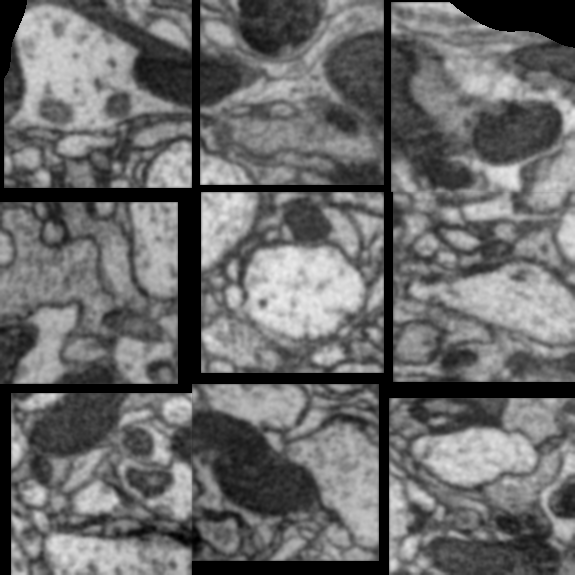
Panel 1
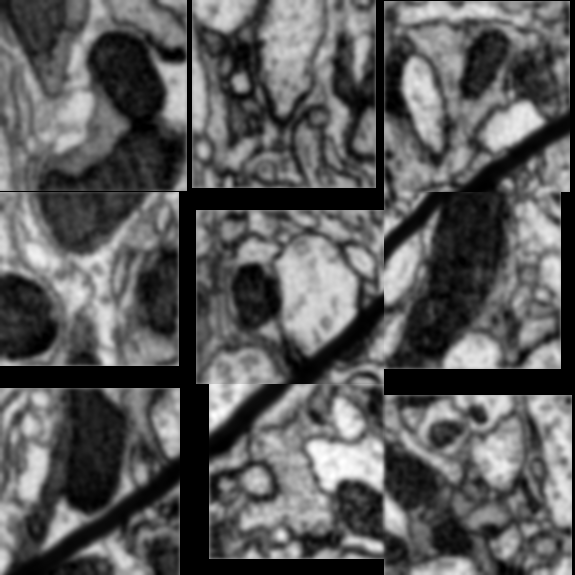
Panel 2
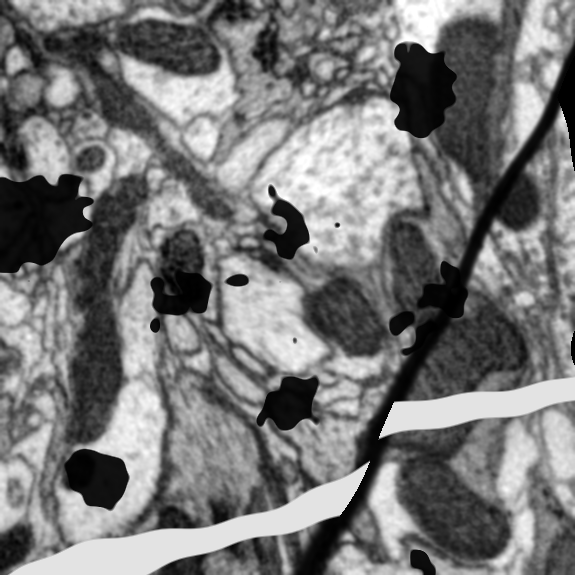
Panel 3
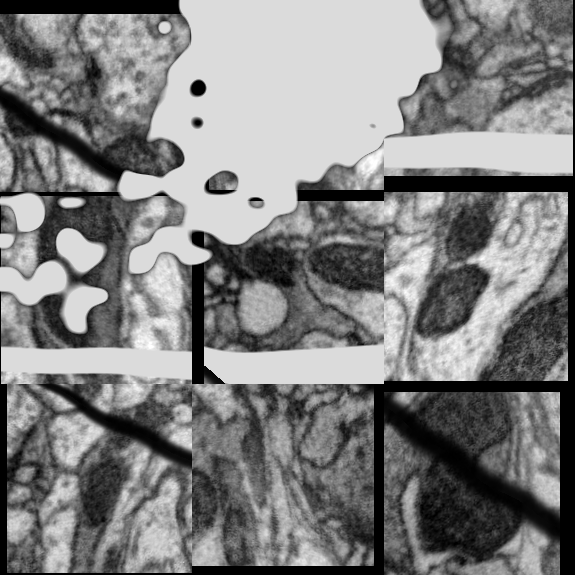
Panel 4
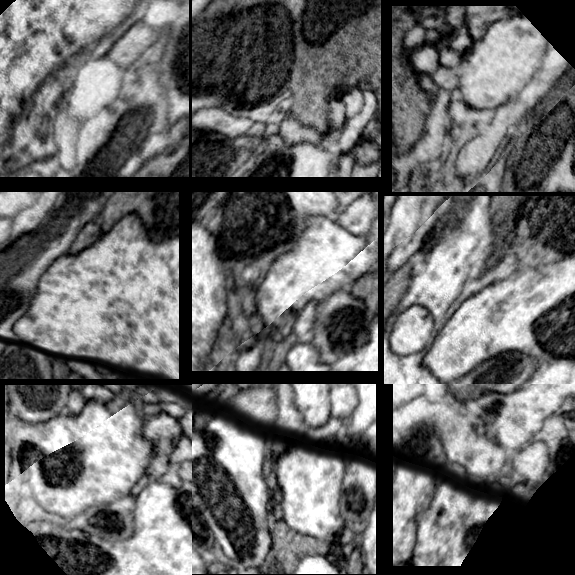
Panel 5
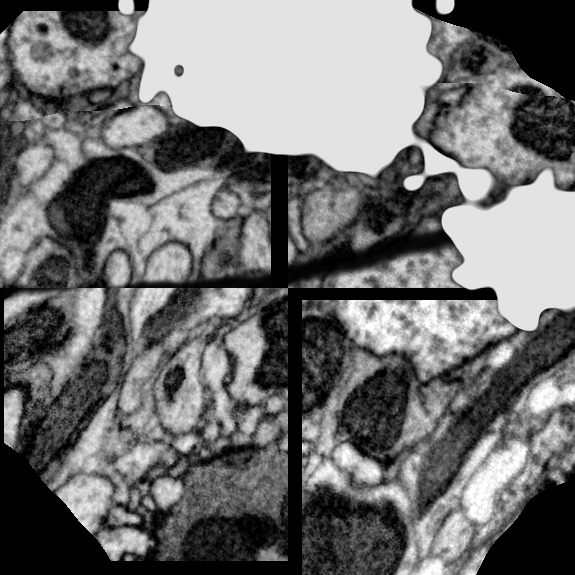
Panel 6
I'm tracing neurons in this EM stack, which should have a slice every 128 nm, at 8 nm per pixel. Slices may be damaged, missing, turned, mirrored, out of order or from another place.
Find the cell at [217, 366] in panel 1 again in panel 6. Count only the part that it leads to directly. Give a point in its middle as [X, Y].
[226, 204]

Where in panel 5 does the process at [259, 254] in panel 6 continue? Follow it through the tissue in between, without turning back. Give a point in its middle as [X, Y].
[312, 395]

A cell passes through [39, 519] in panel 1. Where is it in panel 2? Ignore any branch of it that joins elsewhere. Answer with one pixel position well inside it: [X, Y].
[529, 528]

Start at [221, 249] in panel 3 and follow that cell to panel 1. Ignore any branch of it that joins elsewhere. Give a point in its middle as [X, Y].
[233, 295]

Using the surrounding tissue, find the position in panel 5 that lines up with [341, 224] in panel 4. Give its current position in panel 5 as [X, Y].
[203, 558]

